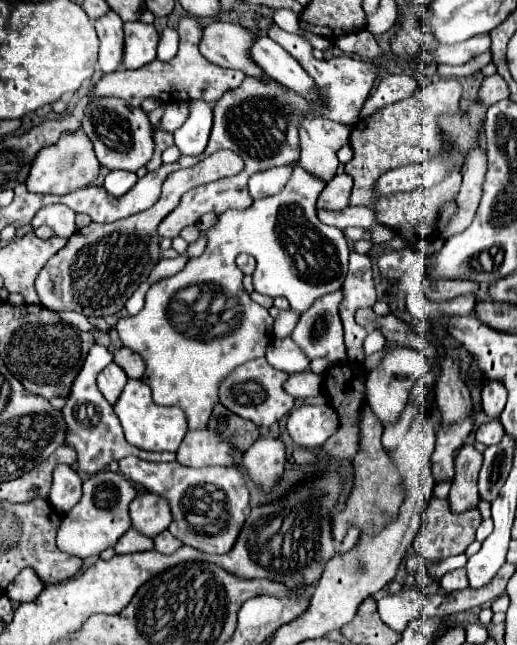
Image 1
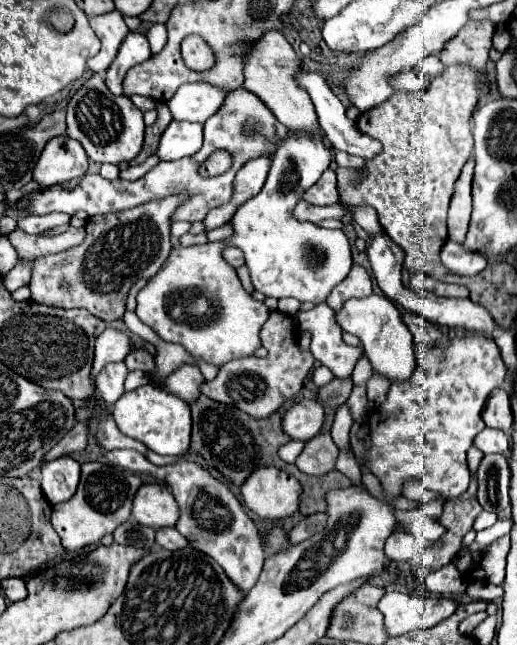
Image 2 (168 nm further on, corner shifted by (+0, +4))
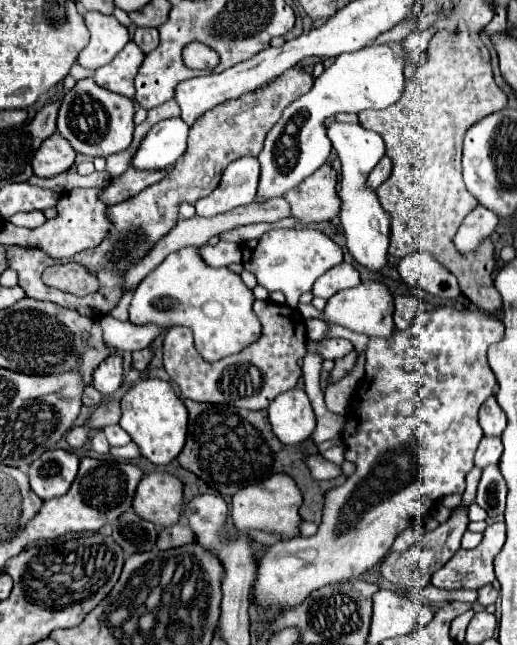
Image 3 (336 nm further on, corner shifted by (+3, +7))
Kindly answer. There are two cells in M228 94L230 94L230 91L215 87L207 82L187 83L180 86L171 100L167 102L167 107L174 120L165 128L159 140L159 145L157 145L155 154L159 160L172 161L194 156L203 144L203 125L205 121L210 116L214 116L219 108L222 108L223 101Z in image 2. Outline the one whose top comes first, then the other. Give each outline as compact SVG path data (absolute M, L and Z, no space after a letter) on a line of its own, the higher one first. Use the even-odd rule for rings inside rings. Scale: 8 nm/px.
M207 82L187 83L178 88L167 107L175 120L204 125L222 108L228 94L230 91Z
M173 120L159 140L156 156L160 161L179 160L194 156L203 144L203 125Z

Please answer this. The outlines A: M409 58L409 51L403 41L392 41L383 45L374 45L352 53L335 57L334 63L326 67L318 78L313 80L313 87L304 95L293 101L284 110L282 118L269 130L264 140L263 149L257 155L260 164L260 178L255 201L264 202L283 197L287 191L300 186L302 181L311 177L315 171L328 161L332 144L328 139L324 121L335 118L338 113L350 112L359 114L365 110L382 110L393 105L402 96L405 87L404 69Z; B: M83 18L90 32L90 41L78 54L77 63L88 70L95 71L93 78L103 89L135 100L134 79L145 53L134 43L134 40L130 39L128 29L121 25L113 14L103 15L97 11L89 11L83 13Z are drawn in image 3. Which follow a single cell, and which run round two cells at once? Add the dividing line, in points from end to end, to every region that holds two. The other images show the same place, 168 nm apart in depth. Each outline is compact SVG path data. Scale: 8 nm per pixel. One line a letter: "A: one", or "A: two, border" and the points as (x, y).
A: one
B: two, border (131, 40), (112, 60), (94, 70)

